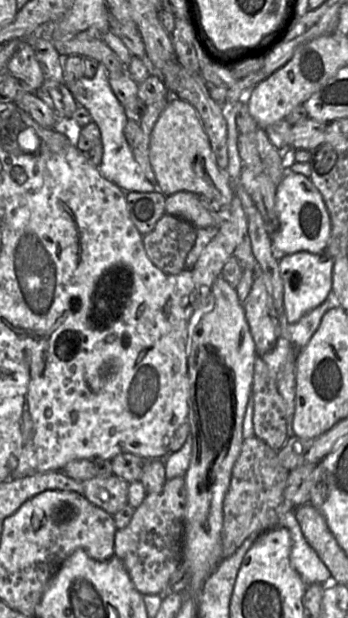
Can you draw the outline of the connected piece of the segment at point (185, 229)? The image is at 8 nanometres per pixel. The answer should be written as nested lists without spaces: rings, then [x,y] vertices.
[[[165,213],[153,231],[143,236],[148,258],[166,274],[180,273],[195,245],[197,229],[188,221]]]

